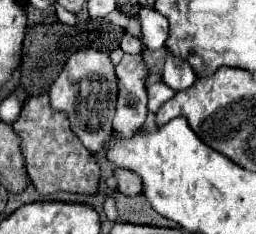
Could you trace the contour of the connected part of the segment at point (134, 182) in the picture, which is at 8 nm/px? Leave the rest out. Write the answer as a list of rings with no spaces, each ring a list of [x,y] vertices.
[[[118,169],[116,171],[116,179],[118,179],[118,189],[126,195],[140,195],[142,193],[142,183],[140,183],[140,175],[128,171],[128,169]]]

